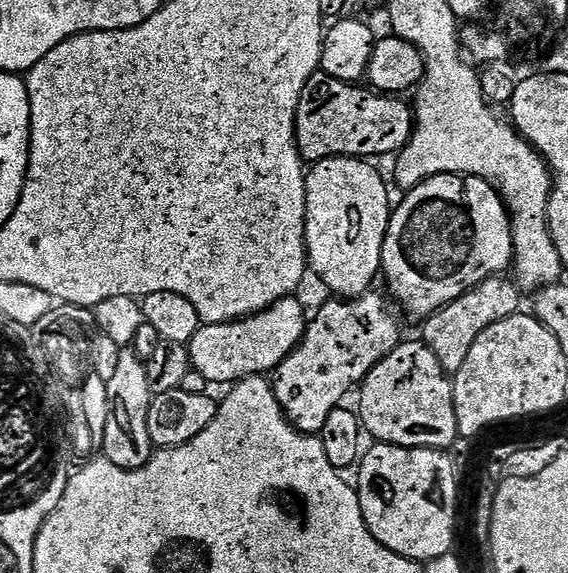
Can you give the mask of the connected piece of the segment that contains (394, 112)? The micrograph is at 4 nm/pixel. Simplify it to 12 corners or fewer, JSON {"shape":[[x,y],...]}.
{"shape":[[317,70],[296,110],[296,150],[399,153],[414,111]]}

